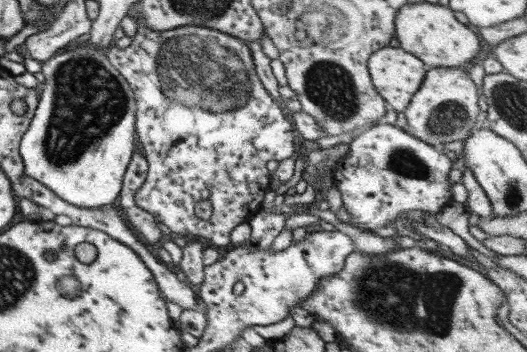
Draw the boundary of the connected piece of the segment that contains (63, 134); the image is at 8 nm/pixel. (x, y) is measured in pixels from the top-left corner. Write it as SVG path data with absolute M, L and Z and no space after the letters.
M81 43L76 47L72 47L72 50L62 50L49 57L46 61L40 62L40 73L44 76L44 82L38 89L39 99L37 106L18 146L18 151L23 161L24 175L40 182L46 189L52 191L56 197L74 207L94 209L114 204L121 190L122 178L128 167L128 160L130 160L132 150L134 150L136 101L134 101L127 81L118 73L118 69L108 61L103 50L94 49L88 43Z

